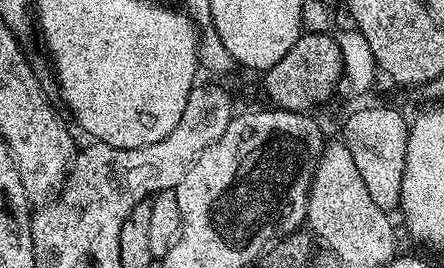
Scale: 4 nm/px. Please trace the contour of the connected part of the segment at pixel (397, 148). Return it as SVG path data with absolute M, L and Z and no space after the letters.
M388 106L360 108L350 113L342 126L341 141L354 159L370 198L379 209L387 212L395 211L400 205L409 127L407 118L405 120L396 109Z

